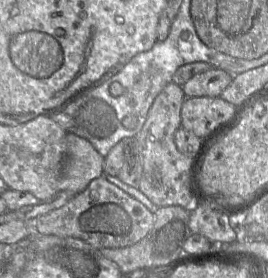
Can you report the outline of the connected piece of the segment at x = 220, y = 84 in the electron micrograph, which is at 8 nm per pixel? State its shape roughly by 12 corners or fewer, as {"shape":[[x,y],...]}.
{"shape":[[211,68],[181,87],[186,97],[219,97],[231,80]]}

